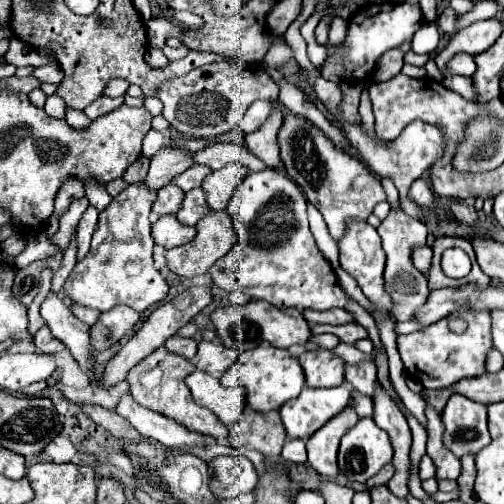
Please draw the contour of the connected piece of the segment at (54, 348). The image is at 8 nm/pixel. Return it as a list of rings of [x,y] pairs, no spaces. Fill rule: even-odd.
[[[42,326],[36,336],[34,336],[34,344],[36,344],[36,350],[38,352],[44,352],[44,354],[58,354],[64,350],[64,344],[52,336],[52,332],[48,330],[48,326]]]

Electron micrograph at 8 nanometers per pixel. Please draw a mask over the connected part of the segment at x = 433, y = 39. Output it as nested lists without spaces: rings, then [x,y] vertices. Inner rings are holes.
[[[428,22],[428,24],[424,24],[416,32],[416,36],[412,40],[412,50],[416,54],[430,54],[430,52],[436,50],[436,46],[438,46],[438,30],[436,30],[436,24],[434,22]]]

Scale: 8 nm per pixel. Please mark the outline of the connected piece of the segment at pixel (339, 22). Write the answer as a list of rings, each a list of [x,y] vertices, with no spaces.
[[[334,17],[329,26],[328,44],[338,44],[344,40],[344,30],[348,28],[348,22],[341,17]]]

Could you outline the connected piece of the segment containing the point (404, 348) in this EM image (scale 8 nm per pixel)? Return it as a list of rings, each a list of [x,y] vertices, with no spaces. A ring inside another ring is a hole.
[[[464,308],[458,316],[468,320],[468,330],[464,334],[454,334],[448,330],[446,320],[440,320],[424,330],[398,336],[398,352],[402,356],[404,368],[410,376],[422,382],[424,388],[444,388],[463,378],[480,376],[486,372],[486,356],[492,350],[492,320],[490,310]]]

